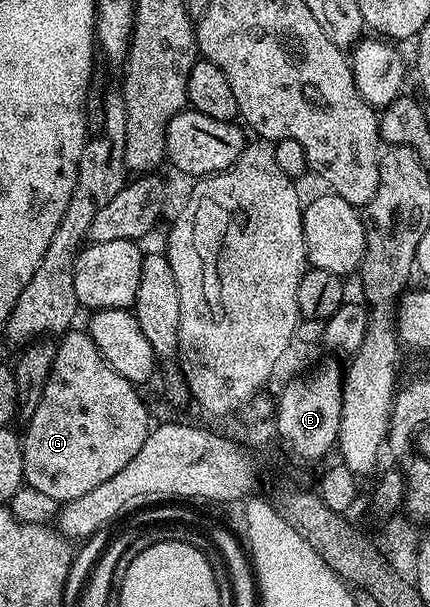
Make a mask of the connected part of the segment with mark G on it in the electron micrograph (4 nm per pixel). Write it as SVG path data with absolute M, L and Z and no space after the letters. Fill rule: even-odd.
M66 331L56 341L53 368L34 416L24 425L21 445L25 484L59 502L83 498L87 490L95 490L95 486L119 474L119 470L139 454L139 446L143 446L151 431L149 412L137 393L140 392L138 385L127 382L123 374L109 365L103 354L99 354L99 346L95 346L88 331L77 331Z

